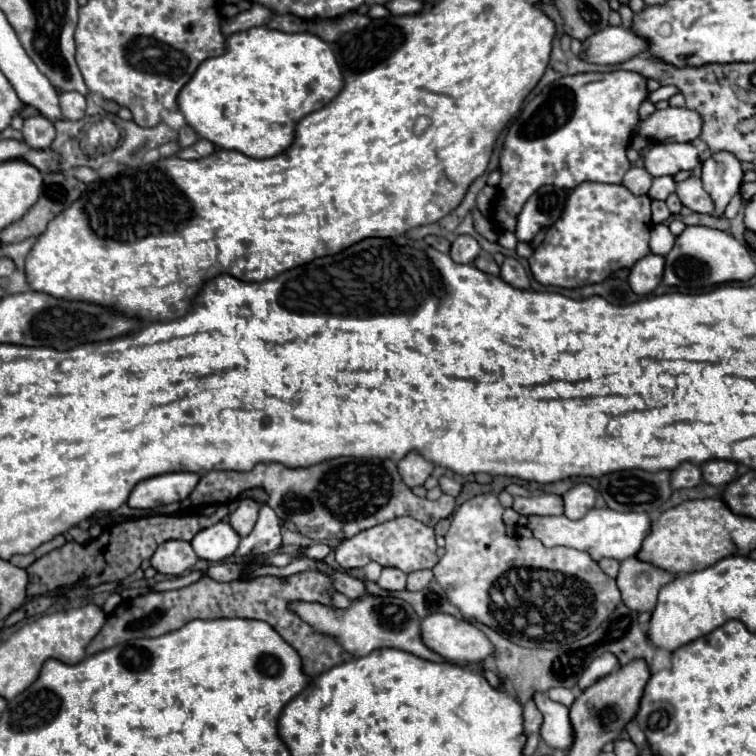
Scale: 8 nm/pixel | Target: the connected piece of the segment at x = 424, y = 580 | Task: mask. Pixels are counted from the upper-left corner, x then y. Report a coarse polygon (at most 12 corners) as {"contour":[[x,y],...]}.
{"contour":[[430,569],[408,575],[408,591],[420,591],[432,581]]}

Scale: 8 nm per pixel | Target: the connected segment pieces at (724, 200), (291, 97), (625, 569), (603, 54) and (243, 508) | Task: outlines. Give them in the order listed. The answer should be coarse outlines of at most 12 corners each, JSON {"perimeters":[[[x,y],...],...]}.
{"perimeters":[[[714,153],[702,163],[702,183],[716,205],[736,195],[742,163],[734,153]],[[312,33],[226,39],[178,95],[188,125],[254,159],[344,87]],[[636,557],[620,563],[616,585],[632,611],[652,611],[674,575]],[[606,27],[584,43],[582,59],[618,65],[650,41],[626,27]],[[242,499],[230,515],[230,525],[240,537],[254,529],[260,505]]]}

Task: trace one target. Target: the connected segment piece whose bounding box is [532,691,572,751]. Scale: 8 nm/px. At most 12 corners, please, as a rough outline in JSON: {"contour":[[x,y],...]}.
{"contour":[[534,691],[542,739],[562,751],[572,743],[568,707]]}

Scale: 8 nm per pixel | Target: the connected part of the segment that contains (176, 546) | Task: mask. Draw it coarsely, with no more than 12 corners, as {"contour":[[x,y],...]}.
{"contour":[[170,539],[150,557],[162,575],[182,575],[198,561],[188,541]]}

